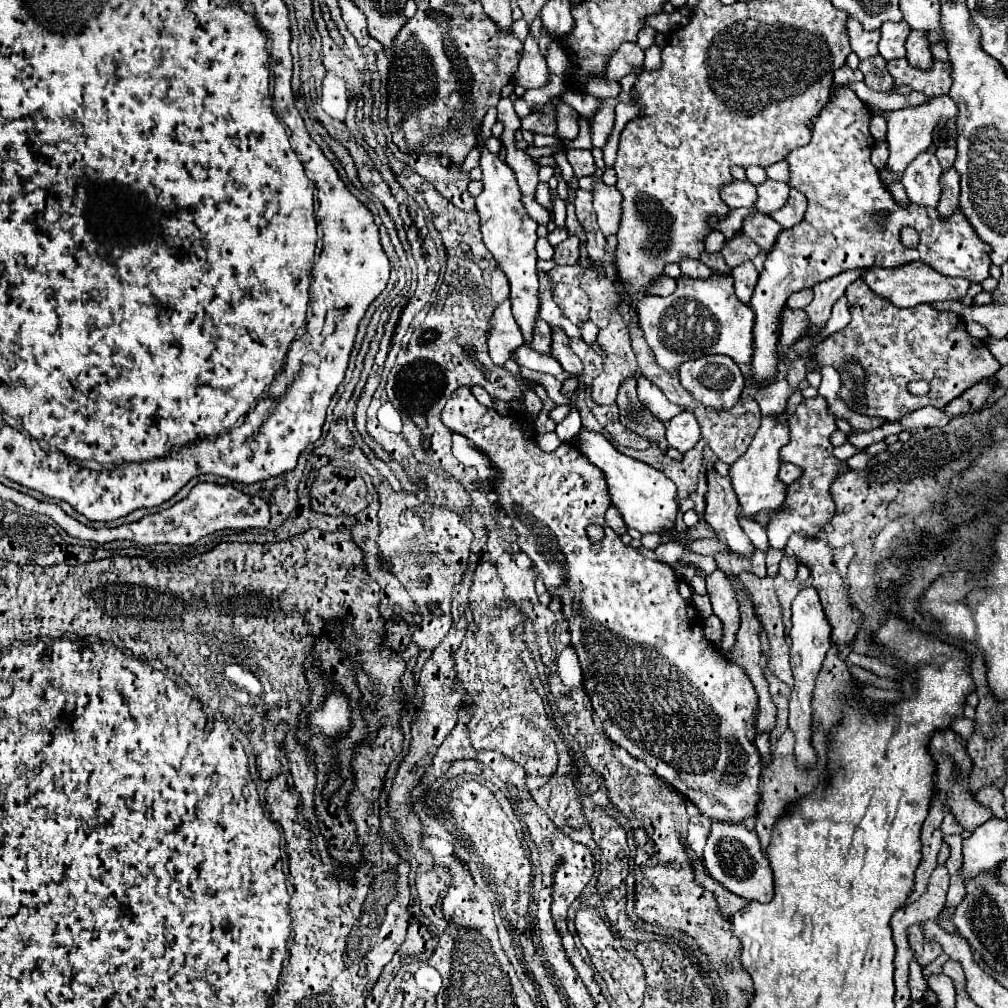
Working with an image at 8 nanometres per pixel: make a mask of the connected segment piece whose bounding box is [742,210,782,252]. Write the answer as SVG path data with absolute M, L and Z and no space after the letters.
M754 210L742 226L742 232L752 238L764 252L770 250L770 246L774 246L778 234L780 234L782 226L778 222L774 222L768 214L762 214L758 210Z

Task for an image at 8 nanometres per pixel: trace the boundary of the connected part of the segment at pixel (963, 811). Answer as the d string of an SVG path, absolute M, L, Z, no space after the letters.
M950 728L936 732L930 740L930 754L936 760L936 788L942 790L946 794L946 806L950 808L950 812L954 814L956 822L964 828L964 830L974 830L976 826L988 822L988 818L992 818L992 812L988 806L982 806L970 792L970 772L972 772L972 758L966 752L966 742L954 734Z

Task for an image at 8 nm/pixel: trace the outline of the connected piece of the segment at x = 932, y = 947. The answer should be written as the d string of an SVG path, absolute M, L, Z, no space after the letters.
M916 924L908 930L908 940L910 940L910 946L914 950L914 956L918 958L918 962L922 966L928 966L934 958L938 958L942 954L942 948L940 944L936 942L928 942L926 936L924 936L924 930Z

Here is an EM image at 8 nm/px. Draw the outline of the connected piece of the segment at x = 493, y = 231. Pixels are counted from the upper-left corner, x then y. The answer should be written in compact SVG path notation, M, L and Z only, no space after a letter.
M482 126L474 128L476 134L476 148L480 148L480 168L482 168L482 182L484 190L476 198L476 210L480 214L480 226L486 248L496 258L498 266L506 272L510 280L510 302L512 302L512 314L522 328L522 334L526 338L526 344L532 340L532 328L534 320L538 318L538 274L536 274L536 228L538 224L528 216L522 194L516 182L516 176L512 168L500 160L498 154L492 154L486 144L482 142Z

